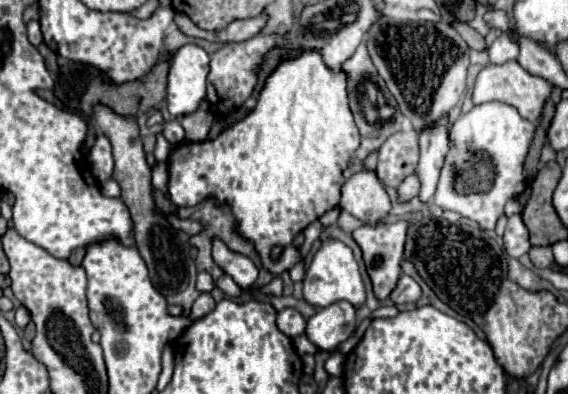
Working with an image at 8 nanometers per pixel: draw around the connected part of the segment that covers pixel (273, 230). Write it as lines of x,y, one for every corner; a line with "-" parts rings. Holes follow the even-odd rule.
306,48
294,58
280,60
276,70
268,74
256,108
246,118
224,128
216,140
186,142
174,148
168,178
172,202
176,206
194,206
210,194
228,200
228,204
234,204
238,236
256,246
262,264
274,274
290,270
300,260
292,238
340,204
340,188
346,182
344,168
348,168
352,154
360,146
360,134
348,106
346,84
348,74
342,68
328,68
316,48
-
274,246
282,248
278,258
272,258

